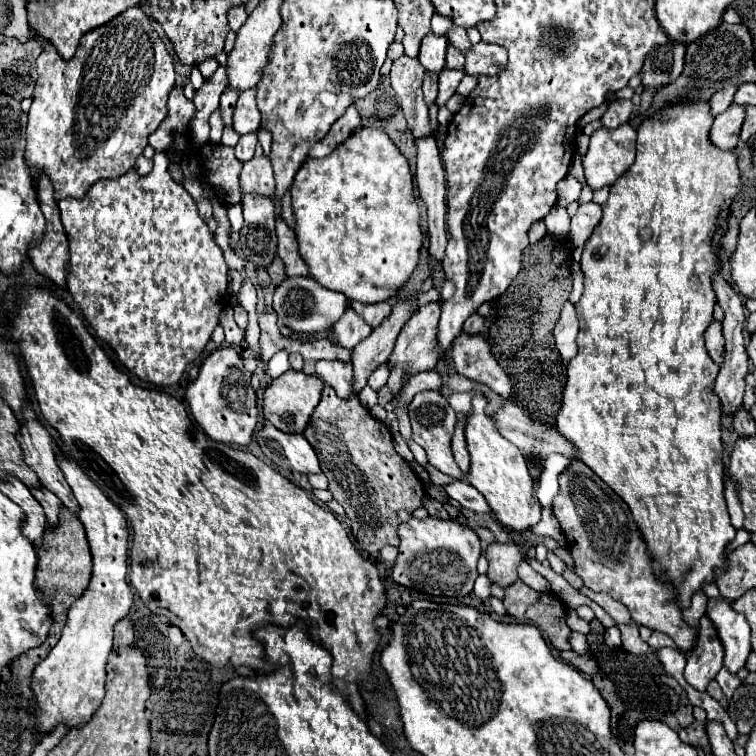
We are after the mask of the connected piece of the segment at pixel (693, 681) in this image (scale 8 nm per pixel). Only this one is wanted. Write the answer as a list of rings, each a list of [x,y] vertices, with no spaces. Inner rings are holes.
[[[702,615],[698,641],[686,661],[684,679],[698,691],[704,691],[708,681],[714,679],[722,669],[722,661],[724,661],[724,645],[718,637],[718,631],[710,621],[710,617]]]

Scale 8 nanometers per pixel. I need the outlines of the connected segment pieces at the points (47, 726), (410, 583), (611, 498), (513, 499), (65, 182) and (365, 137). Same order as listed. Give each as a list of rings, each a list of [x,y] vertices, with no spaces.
[[[56,455],[60,469],[66,475],[68,485],[72,487],[78,503],[80,503],[80,513],[78,519],[84,523],[86,529],[86,537],[90,543],[90,551],[94,557],[94,567],[92,567],[92,581],[88,585],[88,589],[84,591],[84,595],[72,603],[70,611],[68,611],[68,621],[62,629],[62,635],[58,639],[58,643],[50,649],[50,653],[46,655],[46,659],[42,659],[32,675],[32,687],[38,699],[36,705],[36,717],[38,717],[38,725],[42,733],[52,731],[58,723],[66,723],[70,727],[78,727],[82,723],[86,723],[92,713],[98,709],[100,701],[104,699],[104,683],[106,683],[106,663],[108,663],[108,655],[112,649],[112,633],[114,633],[114,625],[124,619],[132,607],[132,589],[128,585],[128,525],[126,525],[126,517],[124,513],[112,503],[108,501],[108,497],[88,479],[88,475],[68,457],[64,455]]]
[[[428,517],[424,521],[410,519],[398,529],[400,555],[392,569],[392,579],[404,587],[420,589],[428,595],[464,597],[472,591],[478,577],[476,563],[482,553],[480,539],[474,529],[464,527],[456,521],[442,521]]]
[[[572,461],[564,469],[564,473],[560,473],[558,481],[560,481],[560,493],[554,499],[554,515],[560,521],[560,527],[566,537],[566,547],[572,553],[574,573],[586,583],[588,589],[592,589],[596,593],[608,593],[612,599],[624,603],[628,607],[628,611],[632,613],[632,619],[638,625],[644,625],[654,631],[662,631],[662,633],[670,635],[674,639],[674,643],[678,645],[678,649],[682,649],[682,651],[692,649],[696,631],[684,623],[680,607],[672,601],[672,597],[674,597],[672,589],[666,583],[652,577],[654,573],[650,569],[650,555],[638,533],[638,527],[632,519],[628,505],[582,461]]]
[[[482,397],[472,399],[472,411],[466,415],[466,443],[470,451],[470,473],[466,479],[484,495],[496,519],[514,531],[524,531],[538,523],[542,507],[532,493],[534,483],[526,459],[516,445],[496,431],[492,419],[486,415],[486,401]]]
[[[130,7],[112,21],[88,31],[78,45],[76,55],[66,61],[60,53],[46,45],[36,59],[38,81],[34,101],[28,111],[28,143],[26,157],[36,185],[38,173],[46,173],[54,185],[56,201],[64,197],[80,199],[88,185],[100,179],[116,179],[134,167],[136,157],[148,145],[148,135],[156,131],[166,117],[166,99],[174,87],[174,63],[162,43],[152,19],[140,9]]]
[[[360,127],[328,157],[308,157],[294,177],[290,197],[300,257],[306,261],[310,275],[320,285],[344,293],[350,301],[376,303],[396,295],[396,291],[408,281],[422,247],[422,229],[418,223],[420,211],[414,199],[408,159],[384,131]]]

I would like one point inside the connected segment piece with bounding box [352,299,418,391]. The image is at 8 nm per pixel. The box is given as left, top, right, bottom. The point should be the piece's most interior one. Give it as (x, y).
(375, 350)

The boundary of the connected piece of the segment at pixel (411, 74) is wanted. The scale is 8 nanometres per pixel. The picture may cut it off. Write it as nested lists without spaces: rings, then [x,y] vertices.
[[[408,55],[398,57],[392,63],[392,71],[390,71],[392,89],[400,97],[400,105],[408,119],[408,129],[412,131],[414,137],[430,135],[428,107],[424,103],[424,93],[422,93],[424,75],[426,71],[418,63],[418,59],[412,59]]]

